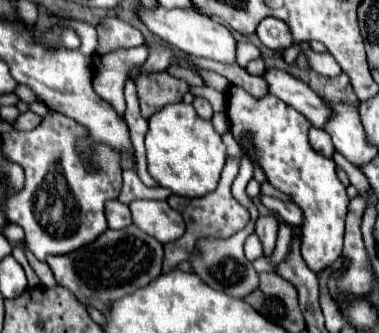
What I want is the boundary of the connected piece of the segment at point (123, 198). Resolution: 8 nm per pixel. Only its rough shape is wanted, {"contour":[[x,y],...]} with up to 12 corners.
{"contour":[[132,170],[122,173],[120,202],[167,200],[172,192],[147,187]]}

